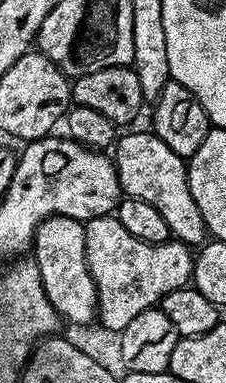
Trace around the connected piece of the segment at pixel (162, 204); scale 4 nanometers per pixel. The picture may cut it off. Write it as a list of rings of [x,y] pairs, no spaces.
[[[151,130],[132,131],[129,135],[121,134],[115,144],[114,162],[120,178],[120,189],[125,196],[147,201],[154,205],[158,213],[170,225],[172,238],[189,245],[200,245],[209,238],[210,232],[202,217],[202,209],[198,209],[198,201],[194,201],[194,193],[190,193],[188,184],[188,164],[174,149],[169,149],[166,141],[162,141]]]

